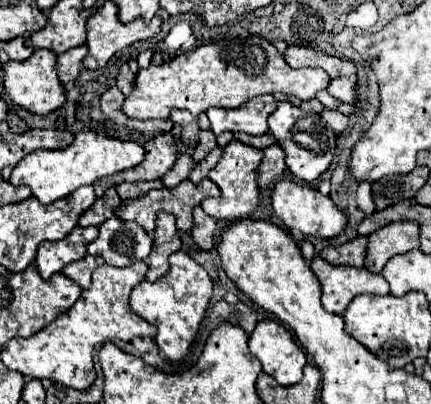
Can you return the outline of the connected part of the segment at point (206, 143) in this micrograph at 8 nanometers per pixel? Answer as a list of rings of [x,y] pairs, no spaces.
[[[201,130],[201,132],[199,132],[199,142],[197,142],[197,146],[193,148],[193,160],[195,160],[195,162],[203,160],[215,146],[217,146],[215,134],[213,134],[211,130]]]

